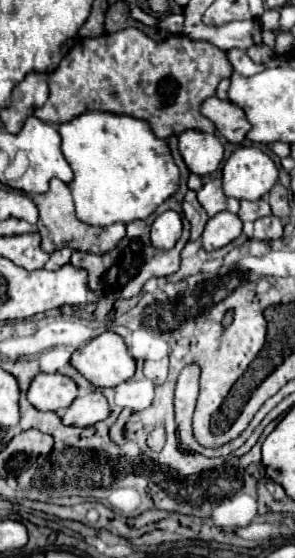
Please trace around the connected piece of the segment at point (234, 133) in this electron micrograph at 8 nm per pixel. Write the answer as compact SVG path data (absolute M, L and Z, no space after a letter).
M217 96L207 98L201 104L201 114L207 116L231 144L241 144L251 130L251 124L245 118L245 112L229 100L219 100Z

